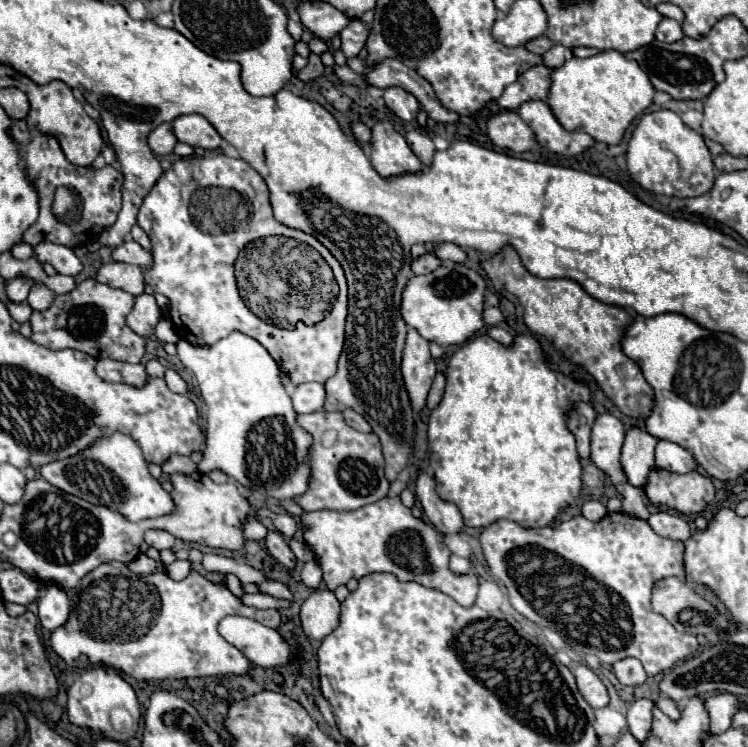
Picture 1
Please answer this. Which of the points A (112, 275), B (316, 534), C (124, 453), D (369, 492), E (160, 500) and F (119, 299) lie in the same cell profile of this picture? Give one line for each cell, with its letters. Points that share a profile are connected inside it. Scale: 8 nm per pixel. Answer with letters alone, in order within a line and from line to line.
A
B
C E
D
F

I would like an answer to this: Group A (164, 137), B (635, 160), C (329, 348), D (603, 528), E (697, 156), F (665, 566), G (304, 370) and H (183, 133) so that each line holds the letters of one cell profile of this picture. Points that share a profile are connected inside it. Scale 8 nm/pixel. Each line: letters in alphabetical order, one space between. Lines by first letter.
A
B E
C G
D F
H

